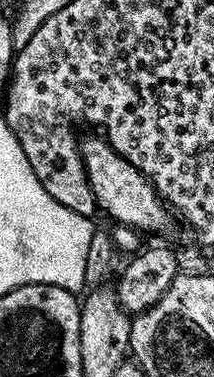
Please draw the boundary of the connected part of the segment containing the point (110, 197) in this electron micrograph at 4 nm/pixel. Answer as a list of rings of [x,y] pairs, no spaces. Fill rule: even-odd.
[[[99,136],[99,138],[87,139],[84,137],[81,142],[81,149],[85,172],[87,173],[93,196],[95,197],[95,205],[100,211],[103,209],[112,218],[112,223],[121,226],[130,226],[131,229],[140,232],[146,232],[146,230],[163,230],[170,224],[171,217],[173,218],[172,211],[169,209],[167,203],[160,198],[152,182],[138,168],[131,164],[129,160],[118,154],[111,147],[106,137]]]

